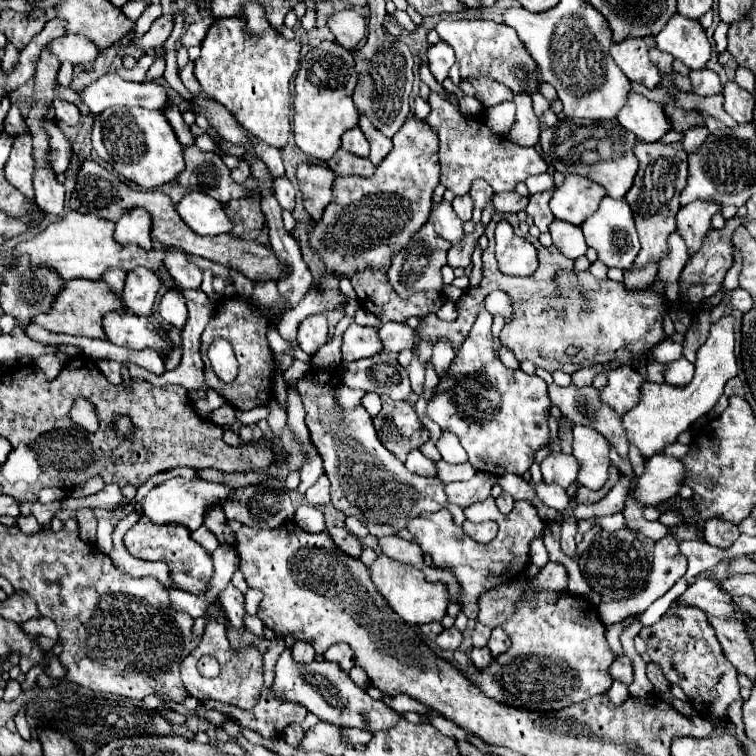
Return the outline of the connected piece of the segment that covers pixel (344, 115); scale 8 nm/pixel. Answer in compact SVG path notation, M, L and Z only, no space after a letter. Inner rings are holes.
M321 42L313 48L301 62L295 76L295 98L293 98L293 132L297 146L325 162L329 160L341 144L341 134L349 128L355 128L359 114L351 100L357 86L357 72L353 54L337 42Z

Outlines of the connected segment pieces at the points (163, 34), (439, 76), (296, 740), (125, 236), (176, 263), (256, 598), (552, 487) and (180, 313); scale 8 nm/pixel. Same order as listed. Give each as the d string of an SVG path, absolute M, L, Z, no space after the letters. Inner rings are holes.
M163 14L163 16L159 16L159 18L151 24L151 28L147 30L147 34L139 40L139 48L145 50L145 48L161 46L161 44L171 36L175 18L177 18L175 14Z
M437 42L433 48L427 50L427 60L429 60L427 66L429 66L433 78L441 84L447 78L449 68L455 64L455 54L447 42Z
M293 724L293 726L287 726L287 728L285 728L283 738L285 738L287 744L291 744L291 746L299 746L301 740L303 740L303 734L305 734L305 732L301 730L301 726Z
M135 208L129 210L127 214L121 216L115 228L115 238L121 244L137 244L145 250L153 248L151 240L151 216L145 208Z
M171 248L171 250L167 252L165 264L167 264L167 268L169 268L169 274L171 274L183 288L201 288L203 270L199 270L195 264L191 264L181 250Z
M247 588L247 592L245 592L245 612L255 616L255 614L257 614L257 606L259 606L261 598L263 598L261 590L255 590L255 588Z
M539 482L535 486L535 492L539 496L541 502L545 502L547 506L555 508L555 510L565 510L567 504L571 502L569 494L565 492L565 488L557 486L557 484L547 484L547 482Z
M169 290L159 302L159 314L165 322L169 322L177 328L183 328L185 322L187 322L185 298L177 290Z

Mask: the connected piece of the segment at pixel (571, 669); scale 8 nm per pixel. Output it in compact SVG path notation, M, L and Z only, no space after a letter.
M513 580L481 594L479 622L503 628L509 634L513 646L505 654L497 656L487 670L469 674L469 680L475 682L489 698L527 710L561 710L565 706L583 702L595 694L605 694L613 684L609 666L613 664L615 654L605 640L605 624L601 622L597 608L589 604L585 596L577 596L571 592L539 590L531 598L527 598L525 592L527 580Z

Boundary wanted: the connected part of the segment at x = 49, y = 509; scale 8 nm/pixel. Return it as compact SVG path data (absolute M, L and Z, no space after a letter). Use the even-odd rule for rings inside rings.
M53 500L49 504L25 502L21 506L21 516L35 516L37 522L41 524L41 528L49 528L53 516L57 516L59 512L61 512L61 500Z

